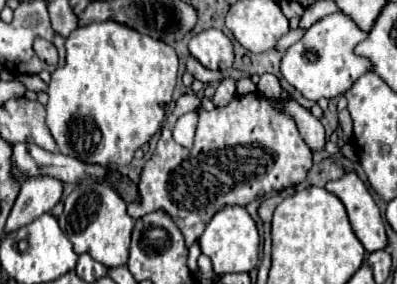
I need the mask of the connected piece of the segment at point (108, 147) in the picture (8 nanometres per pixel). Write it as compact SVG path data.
M113 19L77 27L65 39L65 65L51 73L51 83L47 91L47 127L57 143L57 149L63 155L69 155L89 165L129 165L135 151L159 131L165 119L165 109L171 103L175 77L177 53L161 39L143 35Z

